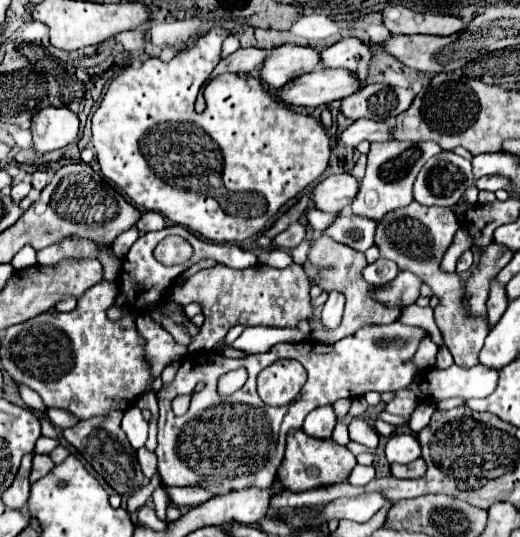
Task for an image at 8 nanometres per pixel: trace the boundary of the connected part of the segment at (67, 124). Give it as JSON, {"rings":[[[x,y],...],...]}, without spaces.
{"rings":[[[43,108],[31,120],[33,148],[39,154],[57,150],[73,142],[79,134],[79,118],[69,108]]]}

